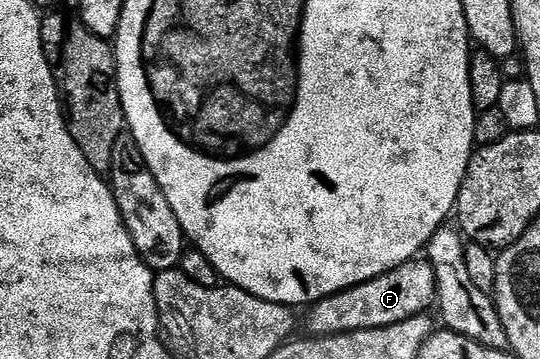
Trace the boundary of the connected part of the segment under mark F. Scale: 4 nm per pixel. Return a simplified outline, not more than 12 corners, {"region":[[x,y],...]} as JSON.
{"region":[[405,261],[308,309],[331,337],[392,327],[435,304],[435,266]]}

